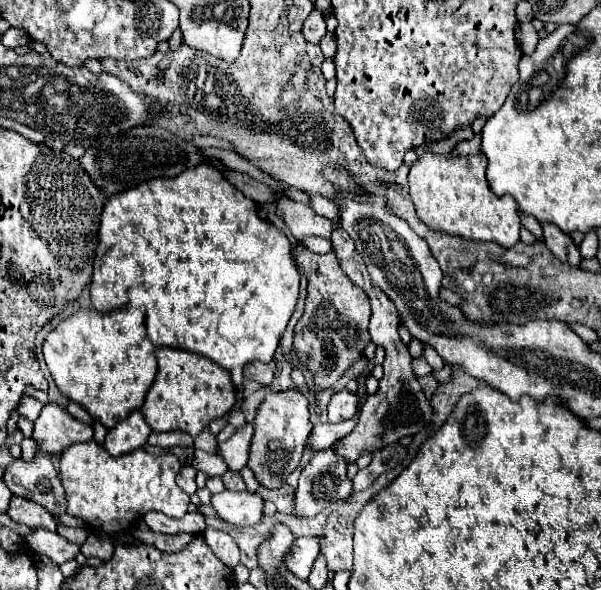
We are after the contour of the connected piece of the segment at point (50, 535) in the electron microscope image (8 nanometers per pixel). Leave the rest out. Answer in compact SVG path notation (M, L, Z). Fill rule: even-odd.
M34 529L26 537L22 537L22 541L28 549L32 549L38 555L50 557L58 565L74 559L80 549L76 543L70 543L64 537L60 537L58 533L46 531L46 529Z

